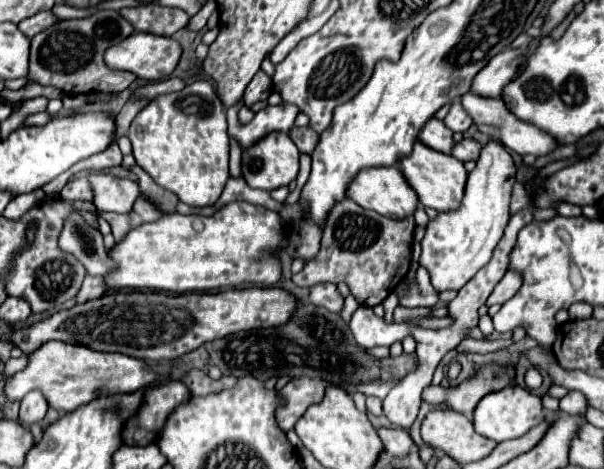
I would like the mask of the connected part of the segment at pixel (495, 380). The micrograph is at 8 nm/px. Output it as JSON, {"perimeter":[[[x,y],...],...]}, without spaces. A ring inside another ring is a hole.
{"perimeter":[[[490,364],[484,366],[480,374],[476,374],[472,380],[462,382],[458,388],[444,390],[442,386],[428,386],[422,392],[422,400],[430,404],[440,404],[446,402],[450,408],[470,416],[476,408],[476,404],[492,390],[500,390],[510,384],[516,368],[512,364],[500,366],[500,364]]]}

